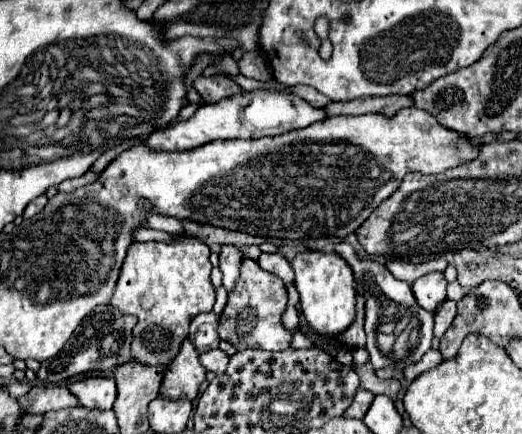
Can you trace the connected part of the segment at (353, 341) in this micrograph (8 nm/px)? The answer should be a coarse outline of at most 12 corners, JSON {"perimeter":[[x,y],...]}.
{"perimeter":[[358,295],[356,319],[338,339],[348,347],[364,347],[364,299]]}

